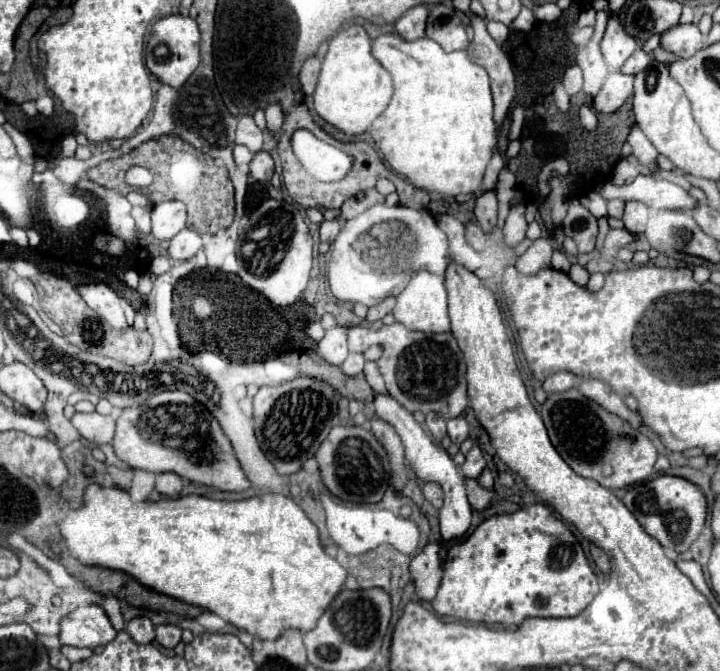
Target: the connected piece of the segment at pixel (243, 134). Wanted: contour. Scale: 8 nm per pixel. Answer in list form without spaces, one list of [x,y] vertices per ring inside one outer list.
[[[240,116],[238,118],[238,130],[236,130],[236,144],[242,144],[250,148],[252,152],[262,150],[262,130],[254,124],[252,116]]]

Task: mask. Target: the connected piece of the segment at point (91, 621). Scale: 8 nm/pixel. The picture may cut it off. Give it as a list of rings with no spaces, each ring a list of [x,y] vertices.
[[[80,606],[60,622],[60,644],[76,646],[76,648],[98,648],[112,638],[116,638],[116,630],[106,618],[102,606]]]

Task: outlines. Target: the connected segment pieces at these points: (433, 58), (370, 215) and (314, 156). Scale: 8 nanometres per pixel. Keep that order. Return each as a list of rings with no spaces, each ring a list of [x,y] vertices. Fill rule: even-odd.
[[[394,32],[372,40],[372,56],[390,72],[394,82],[394,96],[388,108],[370,126],[370,134],[392,170],[408,178],[414,186],[448,198],[476,192],[482,186],[484,168],[492,158],[492,150],[498,144],[486,70],[476,66],[468,58],[466,50],[444,52],[440,44],[430,38],[418,38],[410,42]]]
[[[372,206],[364,214],[348,220],[344,230],[332,242],[328,282],[338,300],[368,306],[378,304],[388,296],[398,296],[408,284],[408,278],[424,268],[442,276],[448,258],[446,234],[438,228],[428,210],[412,210],[406,206]],[[384,222],[392,226],[400,224],[400,228],[382,228]]]
[[[308,130],[294,132],[292,148],[306,172],[320,182],[336,182],[346,176],[352,166],[352,158],[348,154],[314,138]],[[340,160],[344,160],[344,164],[340,164]]]

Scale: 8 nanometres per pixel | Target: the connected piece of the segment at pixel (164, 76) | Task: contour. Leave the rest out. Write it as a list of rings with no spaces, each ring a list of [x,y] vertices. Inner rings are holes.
[[[180,14],[164,16],[152,26],[152,32],[146,44],[146,66],[160,82],[172,88],[180,88],[200,64],[198,46],[200,46],[200,32],[196,22],[190,16],[180,16]]]

